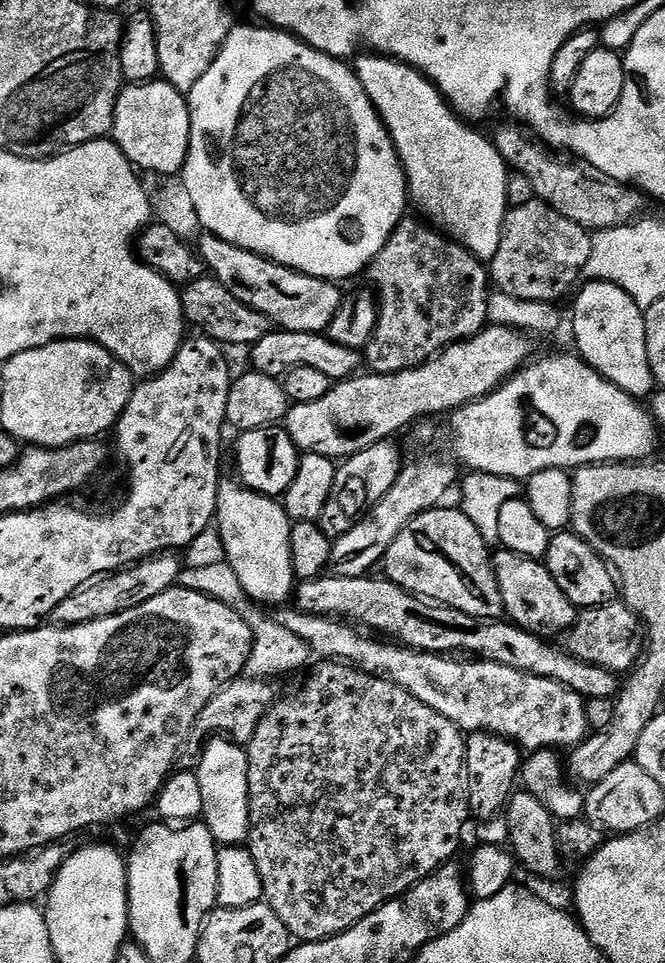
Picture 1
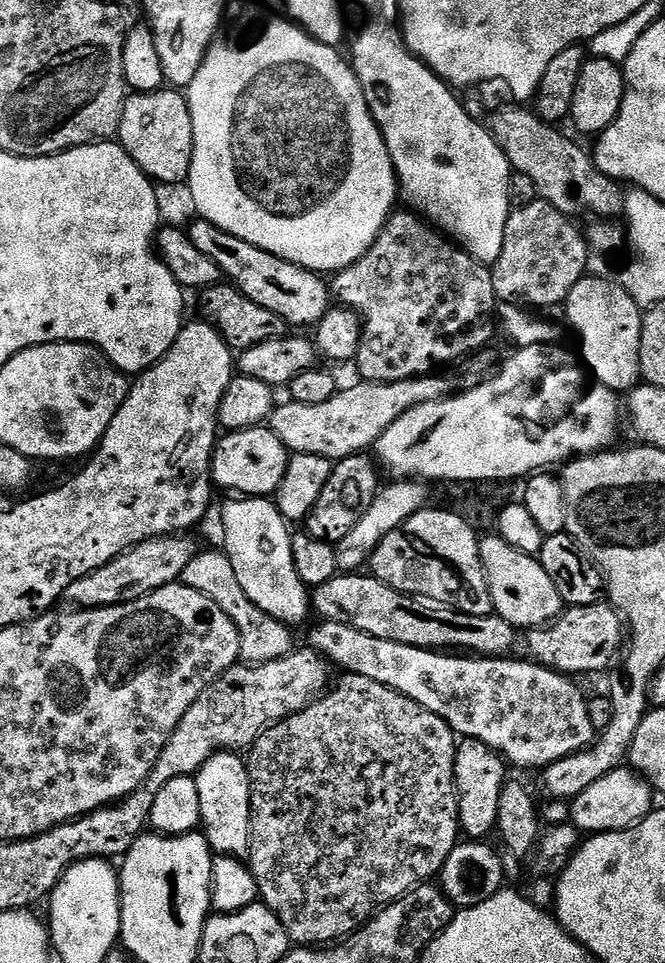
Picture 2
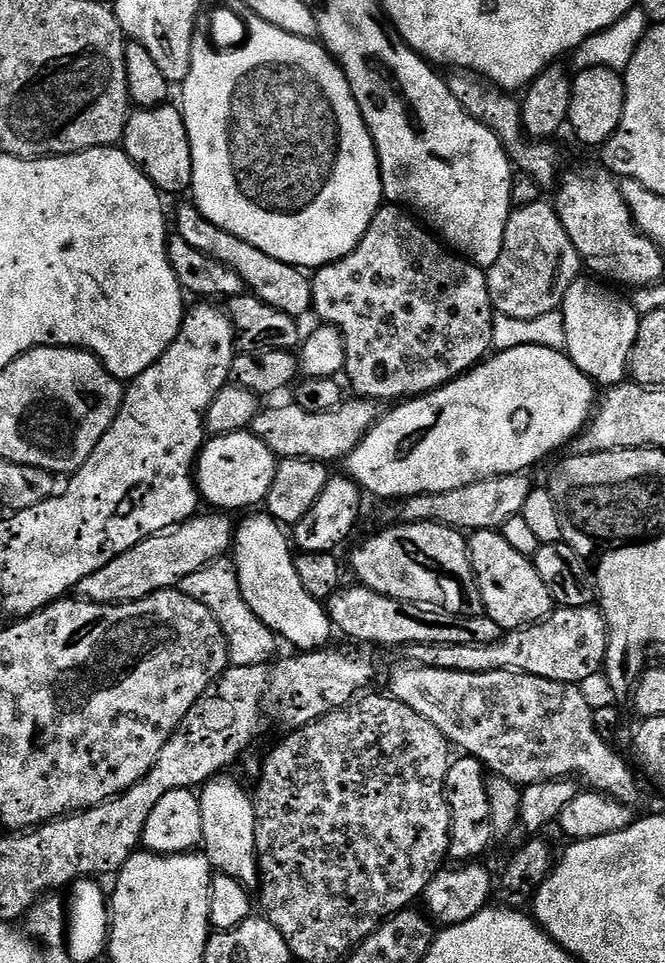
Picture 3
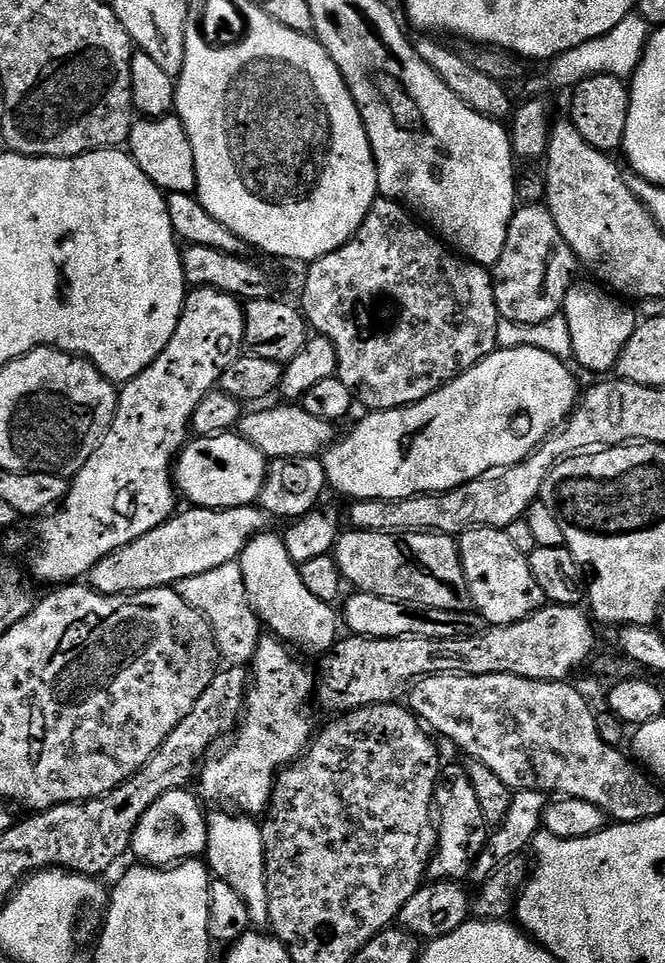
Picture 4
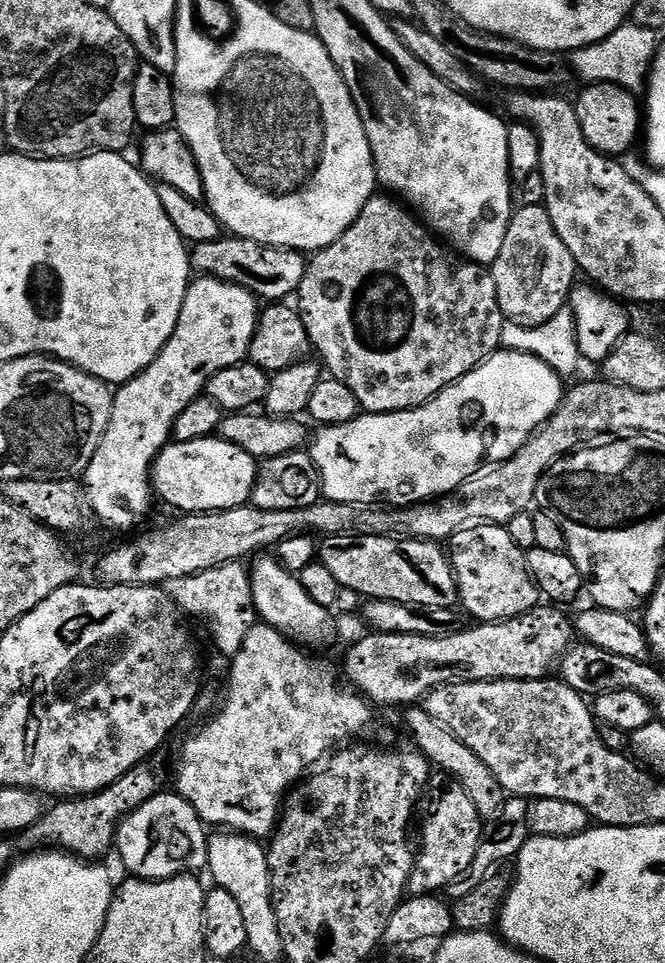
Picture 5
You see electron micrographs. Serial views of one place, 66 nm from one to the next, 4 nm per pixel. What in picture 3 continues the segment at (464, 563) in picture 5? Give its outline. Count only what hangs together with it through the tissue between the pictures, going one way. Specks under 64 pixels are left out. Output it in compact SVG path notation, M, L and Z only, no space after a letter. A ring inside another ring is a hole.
M476 530L467 537L467 542L485 615L497 622L503 631L536 624L555 609L555 601L550 590L546 590L546 582L542 582L535 563L529 557L518 554L503 534L496 530Z

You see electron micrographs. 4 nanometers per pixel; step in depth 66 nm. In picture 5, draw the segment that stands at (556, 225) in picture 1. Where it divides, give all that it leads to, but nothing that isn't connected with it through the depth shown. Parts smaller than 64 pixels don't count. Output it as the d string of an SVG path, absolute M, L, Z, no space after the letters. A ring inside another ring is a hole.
M543 204L520 206L513 211L502 251L494 258L490 271L505 321L527 328L542 326L542 322L550 322L554 314L562 311L569 303L578 277L574 254L558 238L558 230L554 230L554 222L550 222L550 214Z

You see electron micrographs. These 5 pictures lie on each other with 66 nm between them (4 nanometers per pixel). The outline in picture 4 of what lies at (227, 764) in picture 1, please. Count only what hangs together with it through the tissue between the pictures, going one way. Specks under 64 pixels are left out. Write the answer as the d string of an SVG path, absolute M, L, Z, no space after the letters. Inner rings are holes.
M216 810L208 816L208 851L206 863L211 875L226 882L246 902L252 928L264 930L269 927L270 902L266 890L264 869L264 833L261 825L251 816L237 814L232 810Z

